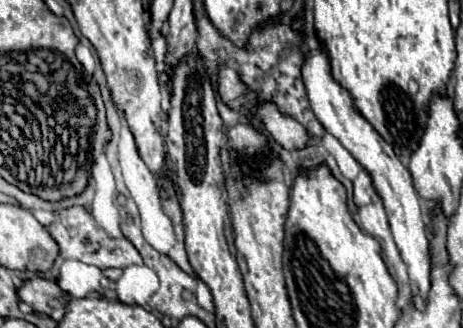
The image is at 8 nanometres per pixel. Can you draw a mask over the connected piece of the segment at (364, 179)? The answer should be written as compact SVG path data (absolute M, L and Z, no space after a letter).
M361 171L357 175L357 179L353 181L353 201L357 207L379 201L379 195L375 193L375 189L371 185L371 177L365 171Z

